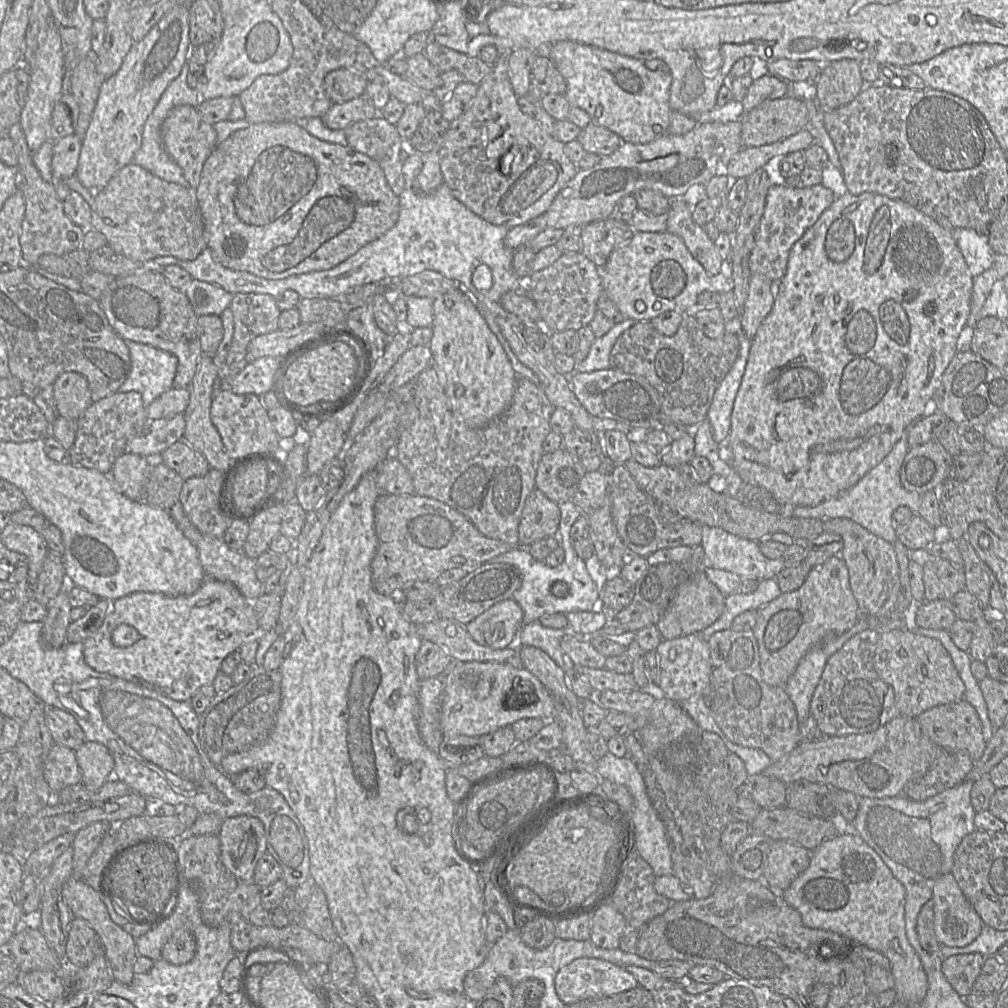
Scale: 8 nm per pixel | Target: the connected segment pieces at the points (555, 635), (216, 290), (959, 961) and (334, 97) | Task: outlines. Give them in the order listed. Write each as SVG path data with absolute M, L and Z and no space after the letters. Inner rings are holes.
M538 620L522 627L520 642L523 646L533 646L543 650L565 672L573 667L561 649L560 642L568 629L552 629L542 626Z
M193 278L183 288L176 289L176 290L182 291L187 296L187 298L189 299L189 302L190 302L194 312L197 314L197 316L203 316L203 315L220 316L223 313L223 311L230 306L230 303L234 296L234 294L231 294L231 293L225 291L221 287L212 285L208 282L193 279Z
M969 953L957 954L943 960L943 974L963 999L974 991L974 982L985 959L986 956L980 953Z
M340 68L325 76L323 89L332 103L343 103L364 94L367 83L359 72Z

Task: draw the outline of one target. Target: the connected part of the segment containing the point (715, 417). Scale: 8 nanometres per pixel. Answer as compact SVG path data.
M733 318L727 322L724 322L724 330L727 333L734 334L739 340L739 354L738 357L733 364L730 371L726 374L724 379L721 381L719 386L716 388L712 402L707 411L707 420L710 423L713 437L715 441L721 445L720 449L723 453L723 444L726 443L729 432L730 432L730 425L731 425L731 414L733 409L734 400L736 394L738 392L739 386L741 384L741 380L745 371L745 366L747 363L749 350L751 346L751 339L749 339L746 334L744 333L742 326L741 326L741 318Z

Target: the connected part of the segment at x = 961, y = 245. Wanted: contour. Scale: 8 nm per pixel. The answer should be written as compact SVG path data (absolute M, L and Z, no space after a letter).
M967 228L956 229L952 234L974 282L974 277L991 267L996 253L989 246L984 234Z

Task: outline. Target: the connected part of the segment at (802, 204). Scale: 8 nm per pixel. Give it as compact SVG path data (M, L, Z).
M781 183L772 184L767 192L763 215L760 219L753 248L749 257L750 274L760 273L773 283L786 273L789 252L805 231L834 202L833 192L817 184L811 187L790 188Z

